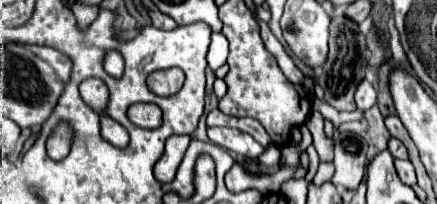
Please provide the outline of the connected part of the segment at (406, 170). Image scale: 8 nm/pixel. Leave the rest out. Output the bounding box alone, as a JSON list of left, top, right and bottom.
[394,159,416,187]

